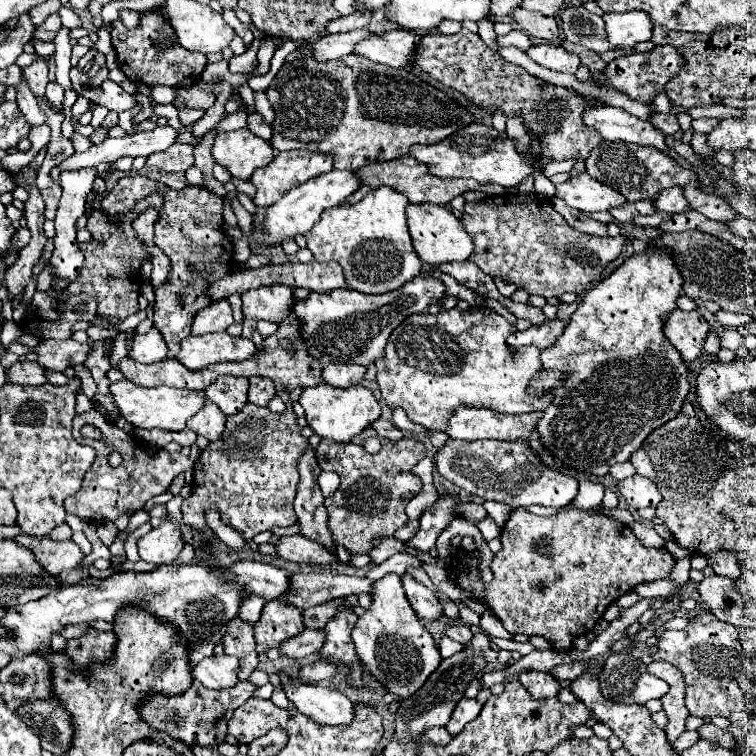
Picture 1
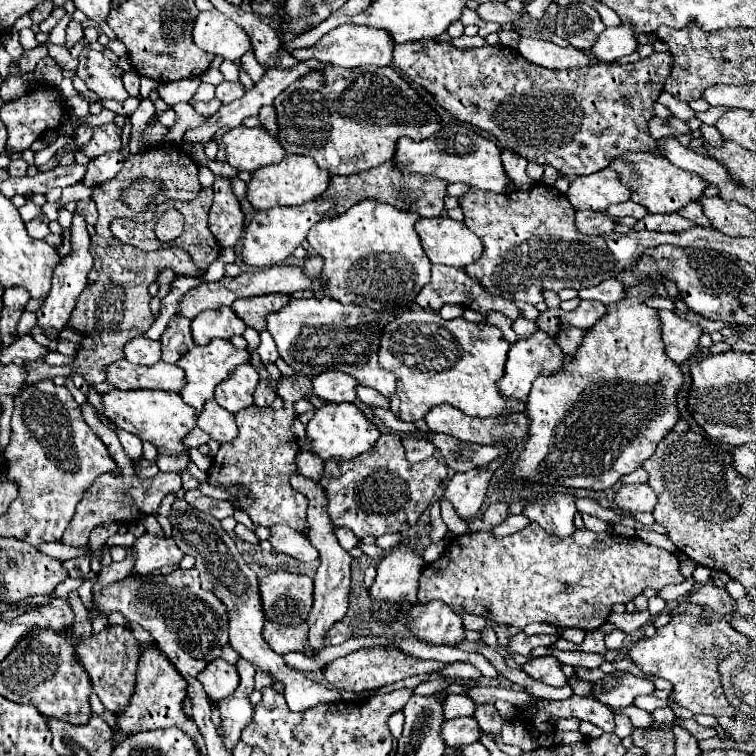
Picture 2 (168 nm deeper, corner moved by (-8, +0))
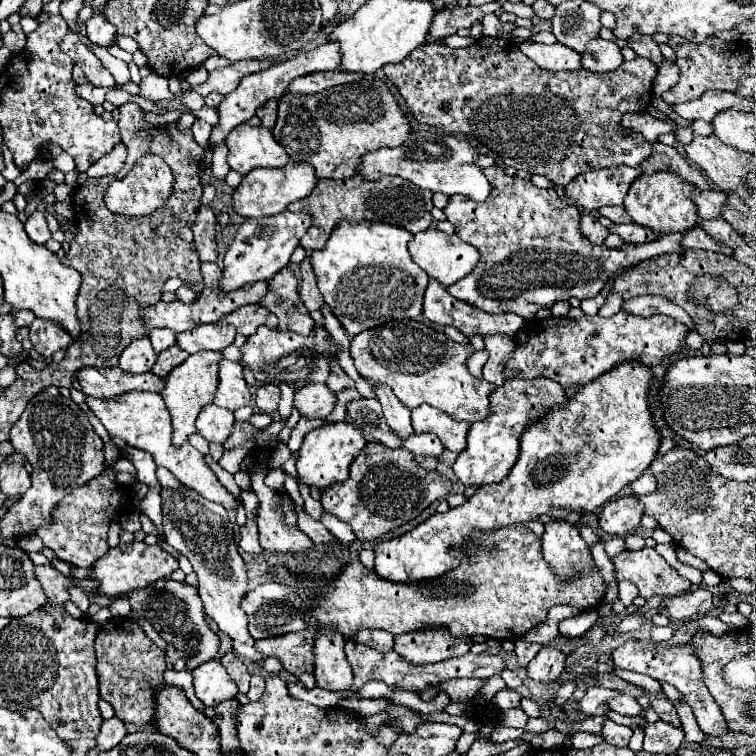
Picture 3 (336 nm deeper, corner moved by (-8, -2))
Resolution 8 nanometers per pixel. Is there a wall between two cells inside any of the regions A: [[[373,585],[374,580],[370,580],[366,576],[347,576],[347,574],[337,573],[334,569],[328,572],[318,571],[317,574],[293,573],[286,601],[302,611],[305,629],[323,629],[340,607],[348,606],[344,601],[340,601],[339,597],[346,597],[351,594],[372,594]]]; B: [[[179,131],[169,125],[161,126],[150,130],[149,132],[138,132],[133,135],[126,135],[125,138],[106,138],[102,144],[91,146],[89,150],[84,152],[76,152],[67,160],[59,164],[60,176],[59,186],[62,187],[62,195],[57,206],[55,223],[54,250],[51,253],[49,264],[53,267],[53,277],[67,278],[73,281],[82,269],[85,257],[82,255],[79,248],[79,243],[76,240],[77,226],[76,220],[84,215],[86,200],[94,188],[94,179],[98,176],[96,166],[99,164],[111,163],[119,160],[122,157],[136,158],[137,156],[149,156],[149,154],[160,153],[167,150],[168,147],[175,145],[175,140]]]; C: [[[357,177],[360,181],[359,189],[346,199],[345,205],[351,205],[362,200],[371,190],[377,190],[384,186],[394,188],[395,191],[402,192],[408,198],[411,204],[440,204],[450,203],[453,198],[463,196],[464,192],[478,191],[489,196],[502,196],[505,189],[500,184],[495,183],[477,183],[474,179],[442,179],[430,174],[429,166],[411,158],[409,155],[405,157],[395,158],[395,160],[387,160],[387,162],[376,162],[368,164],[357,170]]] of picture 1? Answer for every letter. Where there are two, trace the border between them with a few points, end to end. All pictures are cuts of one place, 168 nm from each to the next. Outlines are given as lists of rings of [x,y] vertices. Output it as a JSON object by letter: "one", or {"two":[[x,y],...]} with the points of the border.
{"A":{"two":[[337,599],[333,598],[317,603],[306,607],[302,611]]},"B":{"two":[[95,168],[85,166],[78,170],[61,171]]},"C":"one"}

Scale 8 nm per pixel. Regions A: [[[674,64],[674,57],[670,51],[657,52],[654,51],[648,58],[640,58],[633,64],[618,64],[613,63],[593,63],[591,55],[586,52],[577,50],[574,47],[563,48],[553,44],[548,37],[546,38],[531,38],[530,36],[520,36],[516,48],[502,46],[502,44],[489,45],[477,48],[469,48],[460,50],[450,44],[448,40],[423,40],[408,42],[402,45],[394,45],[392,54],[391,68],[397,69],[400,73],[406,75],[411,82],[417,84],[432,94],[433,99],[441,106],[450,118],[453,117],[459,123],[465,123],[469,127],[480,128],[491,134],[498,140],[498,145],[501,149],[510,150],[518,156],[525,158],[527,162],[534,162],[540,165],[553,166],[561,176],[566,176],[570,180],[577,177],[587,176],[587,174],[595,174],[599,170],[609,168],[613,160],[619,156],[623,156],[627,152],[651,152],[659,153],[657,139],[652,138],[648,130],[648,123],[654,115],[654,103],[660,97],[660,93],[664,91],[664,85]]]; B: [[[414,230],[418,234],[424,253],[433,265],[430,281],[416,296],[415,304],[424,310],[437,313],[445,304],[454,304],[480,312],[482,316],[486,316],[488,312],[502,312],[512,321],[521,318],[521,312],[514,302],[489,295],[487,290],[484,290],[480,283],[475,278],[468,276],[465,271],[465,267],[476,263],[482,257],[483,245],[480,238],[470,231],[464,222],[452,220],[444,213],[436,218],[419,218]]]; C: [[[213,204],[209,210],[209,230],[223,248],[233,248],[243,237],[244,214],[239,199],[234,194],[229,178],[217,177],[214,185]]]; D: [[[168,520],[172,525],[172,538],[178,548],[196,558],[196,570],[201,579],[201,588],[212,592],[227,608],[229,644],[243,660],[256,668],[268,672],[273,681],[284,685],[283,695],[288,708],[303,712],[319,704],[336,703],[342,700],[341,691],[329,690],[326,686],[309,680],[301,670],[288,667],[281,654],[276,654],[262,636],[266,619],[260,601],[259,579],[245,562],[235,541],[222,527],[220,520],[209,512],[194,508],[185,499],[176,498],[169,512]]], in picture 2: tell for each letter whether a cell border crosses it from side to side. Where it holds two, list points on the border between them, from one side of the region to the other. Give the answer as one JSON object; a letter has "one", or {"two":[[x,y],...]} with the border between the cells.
{"A":{"two":[[516,48],[525,59],[549,69],[561,69],[591,63]]},"B":{"two":[[433,265],[445,264],[464,268]]},"C":"one","D":"one"}

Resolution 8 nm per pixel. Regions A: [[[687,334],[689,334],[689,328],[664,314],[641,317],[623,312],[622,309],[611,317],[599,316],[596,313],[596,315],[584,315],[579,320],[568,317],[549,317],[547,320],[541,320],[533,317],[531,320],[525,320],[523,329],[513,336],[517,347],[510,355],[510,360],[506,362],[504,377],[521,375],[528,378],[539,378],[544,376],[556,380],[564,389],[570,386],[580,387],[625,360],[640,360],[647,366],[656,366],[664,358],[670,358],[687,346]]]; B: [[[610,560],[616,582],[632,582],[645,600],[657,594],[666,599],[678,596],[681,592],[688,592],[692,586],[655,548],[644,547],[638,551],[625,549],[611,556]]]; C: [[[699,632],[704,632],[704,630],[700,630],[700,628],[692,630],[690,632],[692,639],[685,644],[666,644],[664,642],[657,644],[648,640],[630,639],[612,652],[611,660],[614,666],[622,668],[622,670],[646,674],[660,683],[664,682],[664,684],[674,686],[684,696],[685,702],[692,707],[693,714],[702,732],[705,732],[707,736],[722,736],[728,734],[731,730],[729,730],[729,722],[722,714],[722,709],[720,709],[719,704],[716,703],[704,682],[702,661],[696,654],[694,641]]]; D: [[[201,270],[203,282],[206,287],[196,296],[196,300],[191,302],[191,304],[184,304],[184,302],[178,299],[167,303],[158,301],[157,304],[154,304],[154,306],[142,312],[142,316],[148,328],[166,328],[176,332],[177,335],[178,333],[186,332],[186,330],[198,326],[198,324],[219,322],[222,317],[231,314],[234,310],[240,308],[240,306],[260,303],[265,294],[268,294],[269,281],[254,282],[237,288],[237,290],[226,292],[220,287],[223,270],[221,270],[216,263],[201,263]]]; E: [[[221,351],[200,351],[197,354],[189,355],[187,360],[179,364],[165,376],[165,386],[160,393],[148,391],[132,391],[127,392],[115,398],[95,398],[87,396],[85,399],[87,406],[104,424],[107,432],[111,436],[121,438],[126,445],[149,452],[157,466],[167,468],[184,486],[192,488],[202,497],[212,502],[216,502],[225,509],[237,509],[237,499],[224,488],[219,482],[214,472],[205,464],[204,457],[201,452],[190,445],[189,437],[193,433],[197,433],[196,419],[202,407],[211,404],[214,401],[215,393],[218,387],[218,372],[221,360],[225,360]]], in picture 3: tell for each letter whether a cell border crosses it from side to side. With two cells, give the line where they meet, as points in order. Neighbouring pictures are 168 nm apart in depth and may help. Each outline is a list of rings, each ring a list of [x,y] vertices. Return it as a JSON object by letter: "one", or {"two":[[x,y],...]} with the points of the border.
{"A":"one","B":"one","C":"one","D":"one","E":{"two":[[160,393],[171,415],[171,441],[177,446],[188,441]]}}

